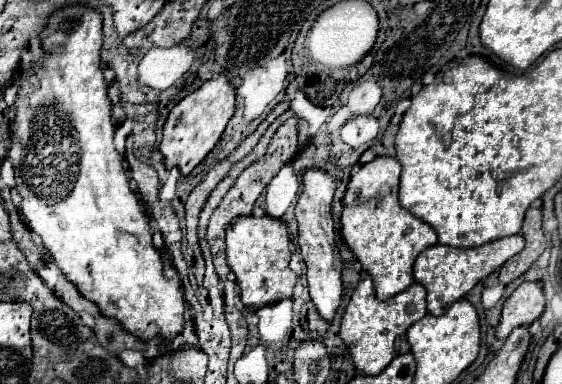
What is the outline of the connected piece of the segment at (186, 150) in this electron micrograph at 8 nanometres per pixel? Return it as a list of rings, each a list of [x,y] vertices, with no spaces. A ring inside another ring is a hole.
[[[219,74],[213,80],[203,82],[195,92],[187,94],[167,116],[165,128],[163,128],[163,140],[161,140],[161,154],[165,156],[165,166],[173,168],[179,166],[181,174],[189,174],[219,142],[227,122],[235,114],[235,86],[229,82],[227,76]]]

